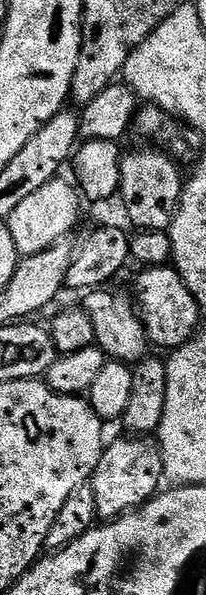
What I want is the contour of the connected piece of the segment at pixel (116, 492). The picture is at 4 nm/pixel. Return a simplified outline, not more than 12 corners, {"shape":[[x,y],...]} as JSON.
{"shape":[[153,437],[106,446],[91,476],[112,521],[158,494],[165,470]]}

